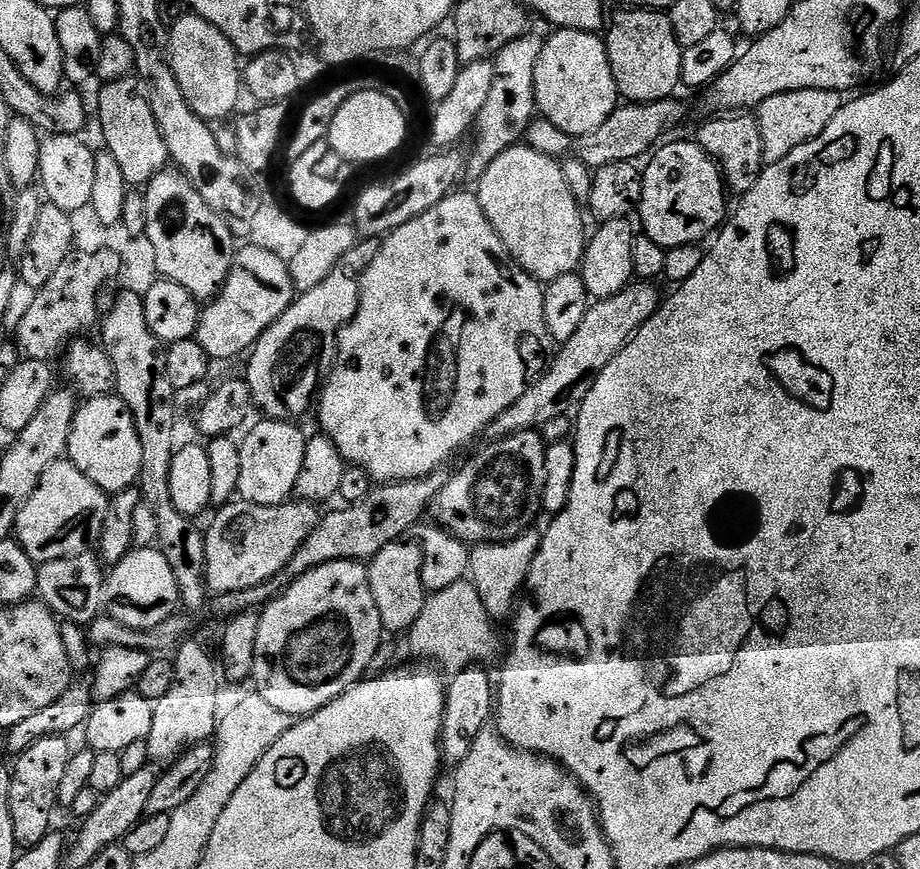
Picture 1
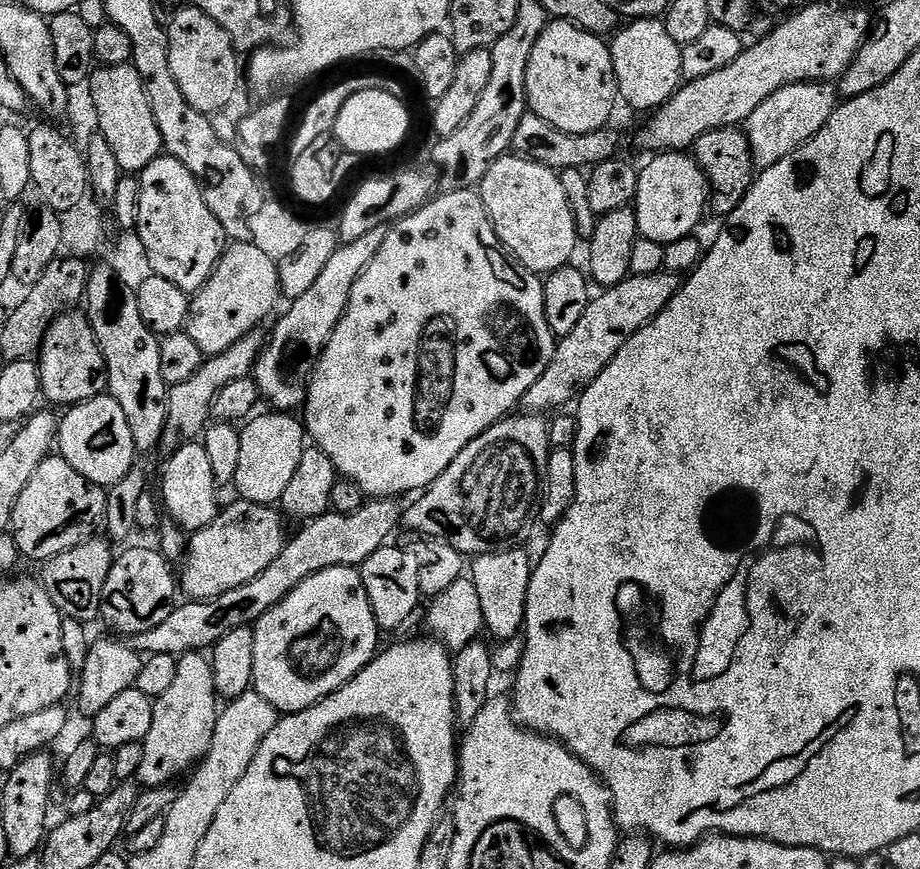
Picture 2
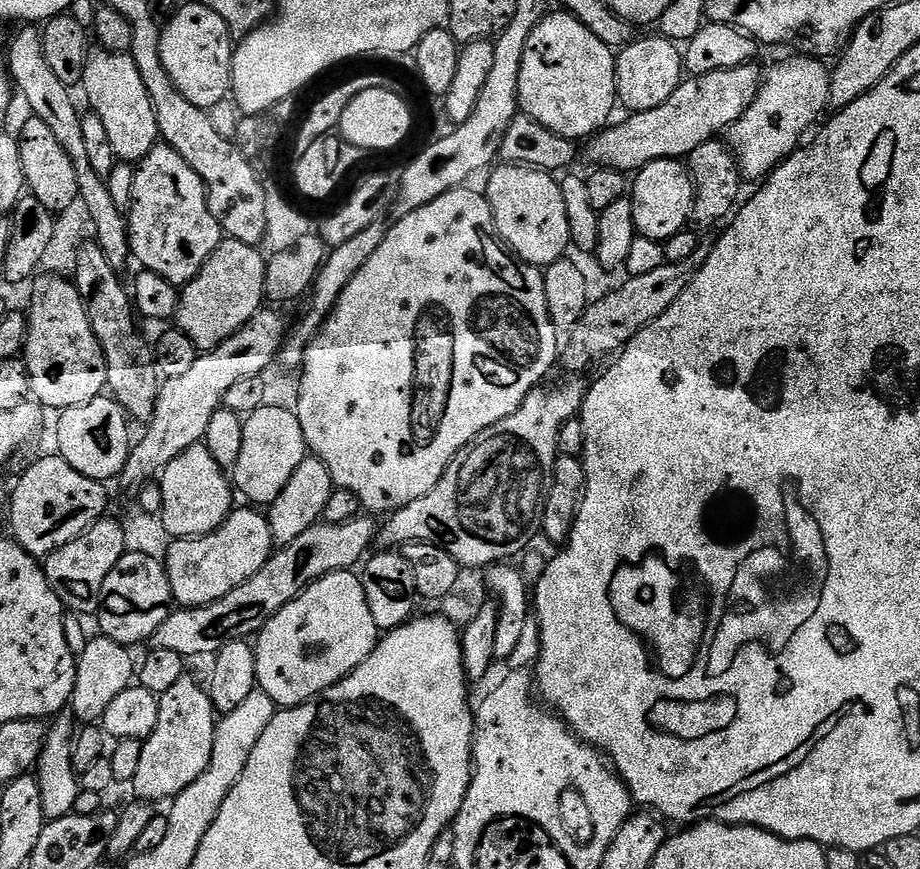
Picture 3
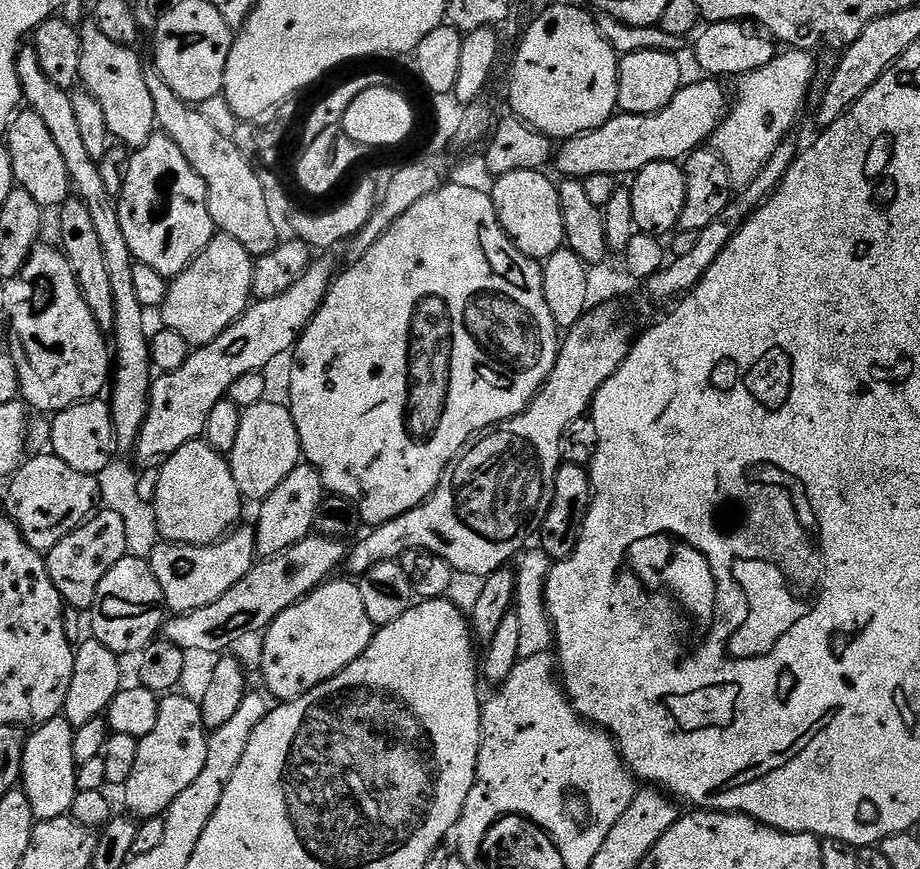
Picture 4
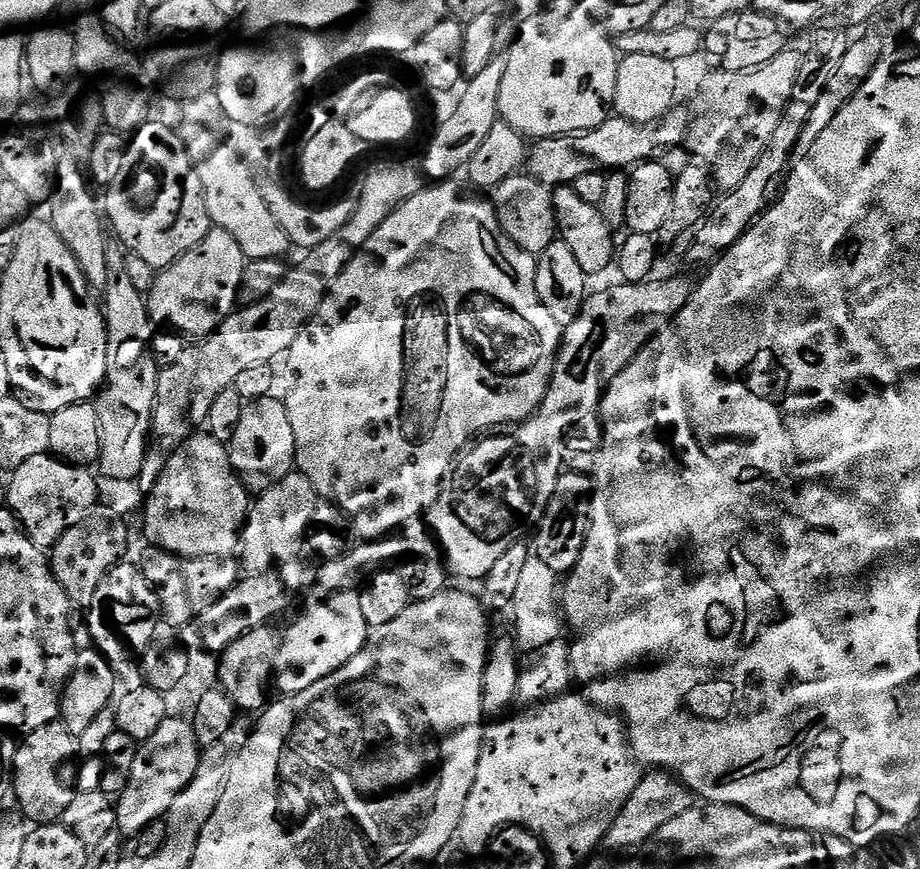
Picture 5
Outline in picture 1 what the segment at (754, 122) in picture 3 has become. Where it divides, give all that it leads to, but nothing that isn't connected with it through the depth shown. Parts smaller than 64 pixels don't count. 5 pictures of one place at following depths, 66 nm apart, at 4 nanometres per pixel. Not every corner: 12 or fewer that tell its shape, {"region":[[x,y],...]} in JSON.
{"region":[[794,90],[754,112],[765,165],[818,138],[841,93]]}

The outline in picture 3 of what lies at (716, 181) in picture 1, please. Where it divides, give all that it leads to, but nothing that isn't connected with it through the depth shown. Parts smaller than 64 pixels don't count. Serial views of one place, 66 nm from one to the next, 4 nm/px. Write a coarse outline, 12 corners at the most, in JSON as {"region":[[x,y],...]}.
{"region":[[680,160],[635,173],[637,233],[663,242],[689,227],[696,201]]}

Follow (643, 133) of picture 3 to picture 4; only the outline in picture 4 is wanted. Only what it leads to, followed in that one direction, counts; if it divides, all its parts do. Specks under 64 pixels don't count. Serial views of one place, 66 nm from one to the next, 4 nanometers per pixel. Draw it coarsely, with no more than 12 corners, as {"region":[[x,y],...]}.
{"region":[[716,78],[617,114],[555,149],[564,178],[631,177],[705,147],[728,114]]}

